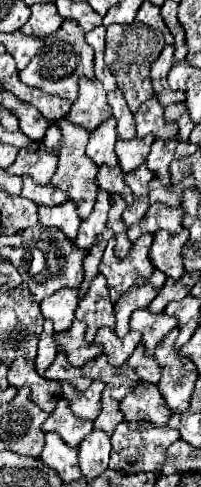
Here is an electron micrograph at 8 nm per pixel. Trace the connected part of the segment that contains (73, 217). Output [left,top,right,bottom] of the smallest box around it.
[40,200,80,238]

